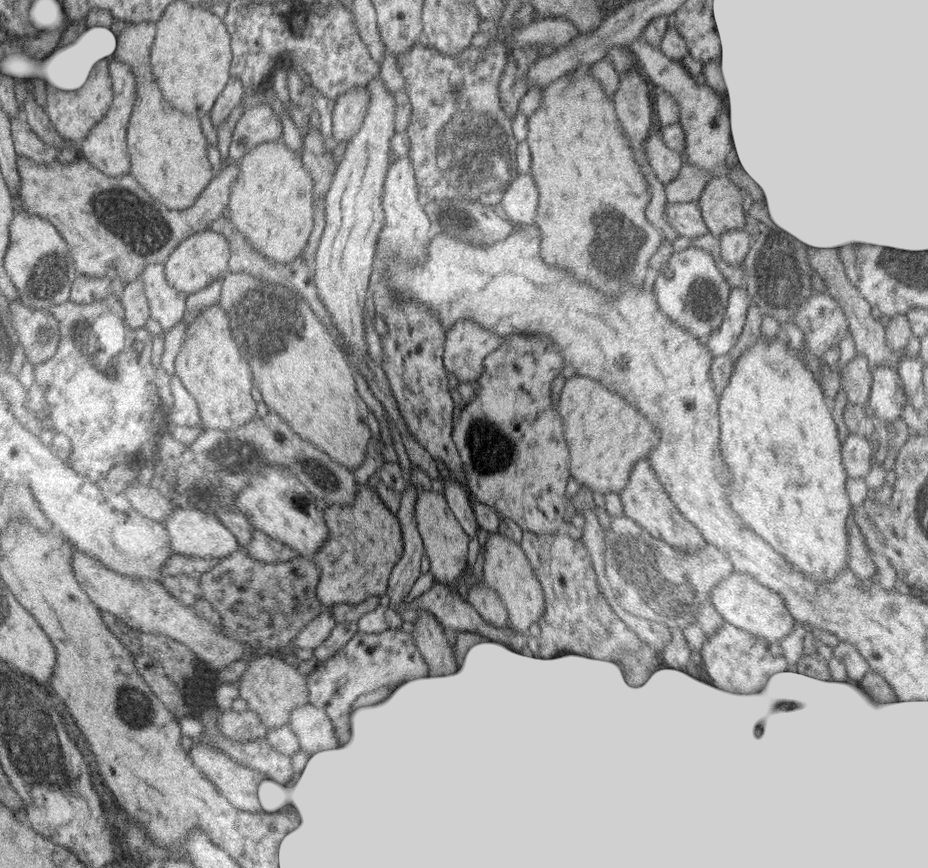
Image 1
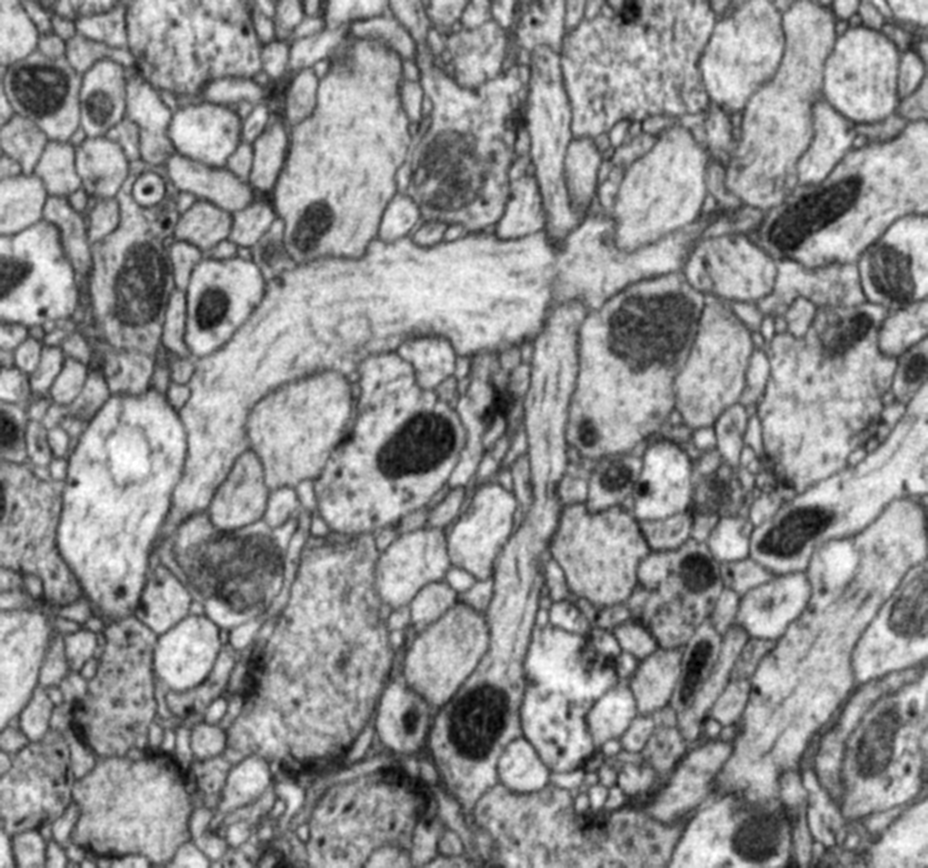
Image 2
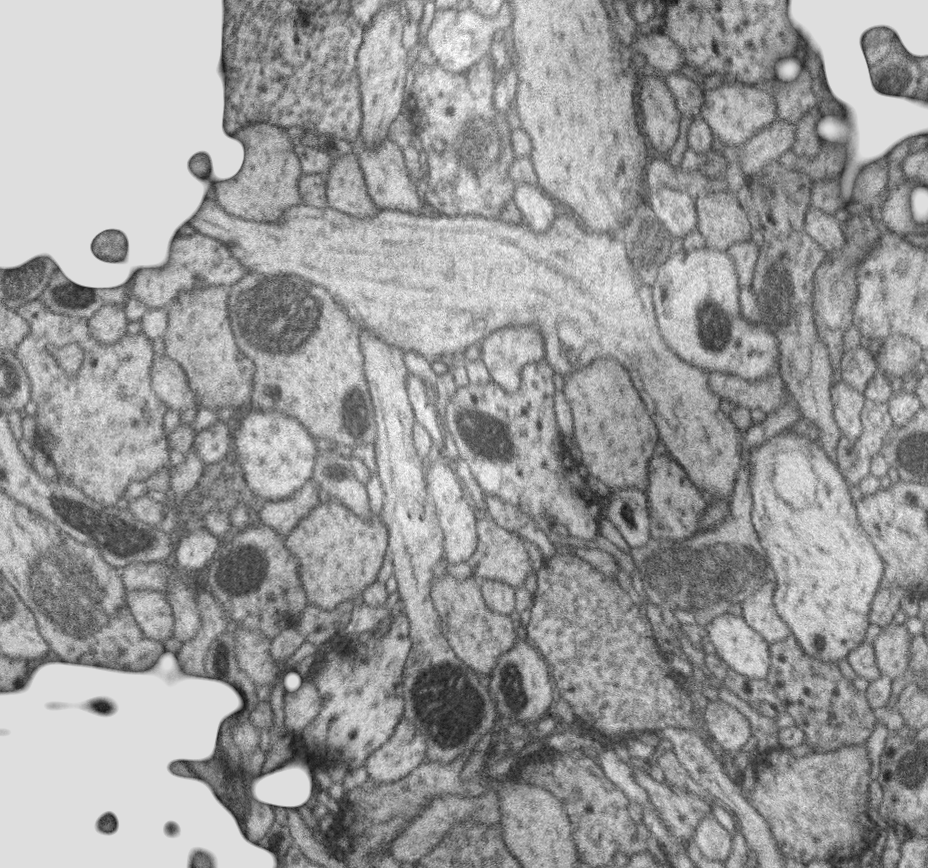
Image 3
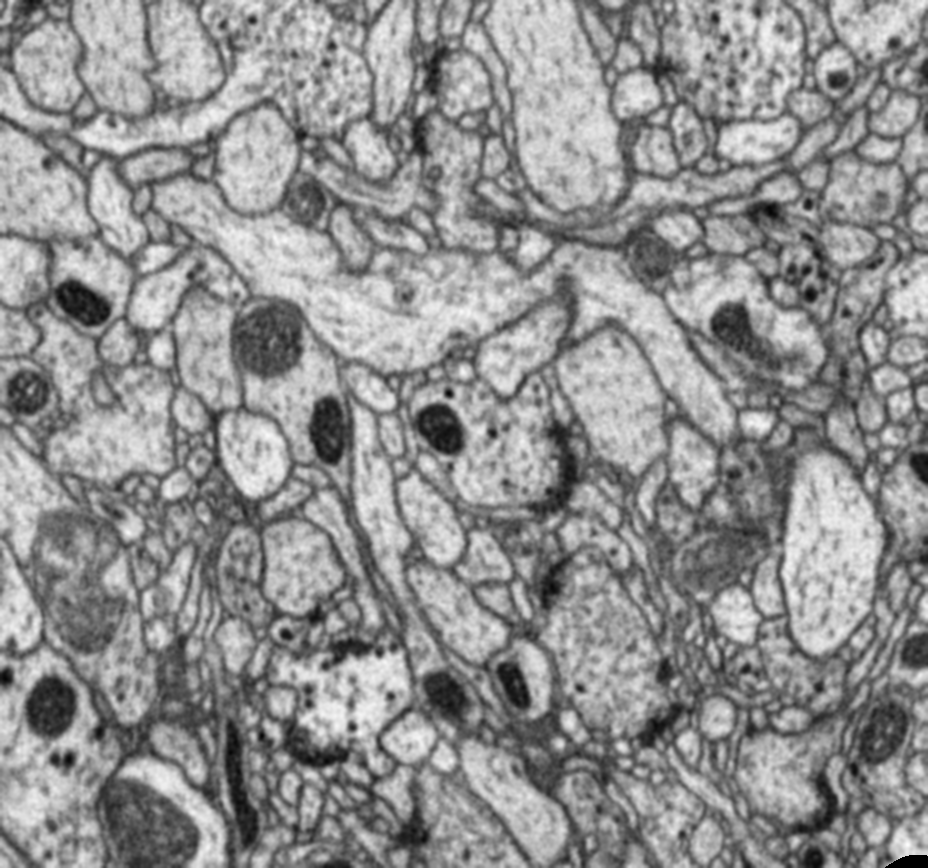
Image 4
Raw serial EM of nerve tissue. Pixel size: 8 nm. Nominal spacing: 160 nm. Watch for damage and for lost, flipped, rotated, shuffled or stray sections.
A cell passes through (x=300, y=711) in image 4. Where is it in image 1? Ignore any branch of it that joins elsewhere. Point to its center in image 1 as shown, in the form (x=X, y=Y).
(x=374, y=679)

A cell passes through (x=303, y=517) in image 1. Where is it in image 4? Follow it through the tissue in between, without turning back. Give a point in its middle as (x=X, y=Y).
(x=250, y=449)

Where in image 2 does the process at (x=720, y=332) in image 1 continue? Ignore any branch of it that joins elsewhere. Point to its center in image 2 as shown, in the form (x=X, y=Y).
(x=176, y=316)

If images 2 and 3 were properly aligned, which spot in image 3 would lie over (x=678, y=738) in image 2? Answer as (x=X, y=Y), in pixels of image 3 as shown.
(x=242, y=731)

